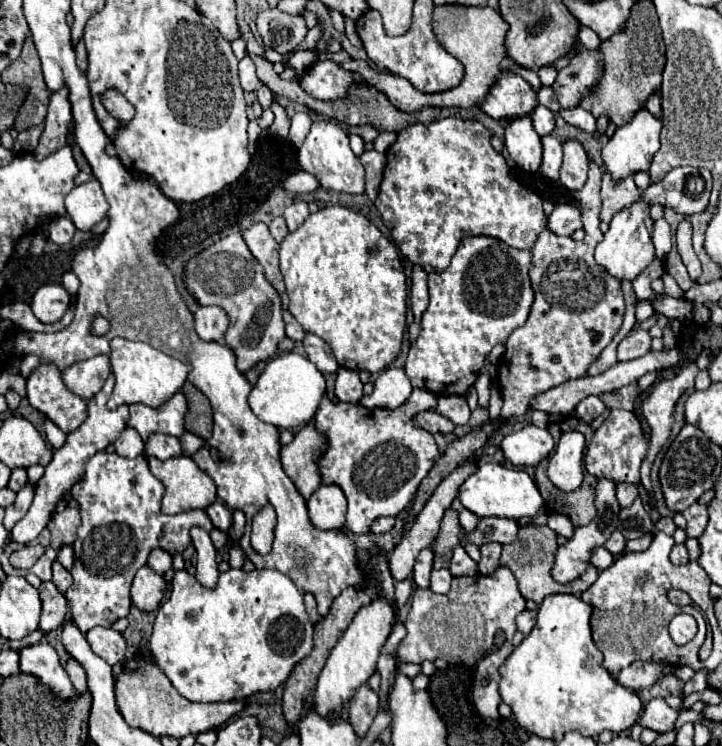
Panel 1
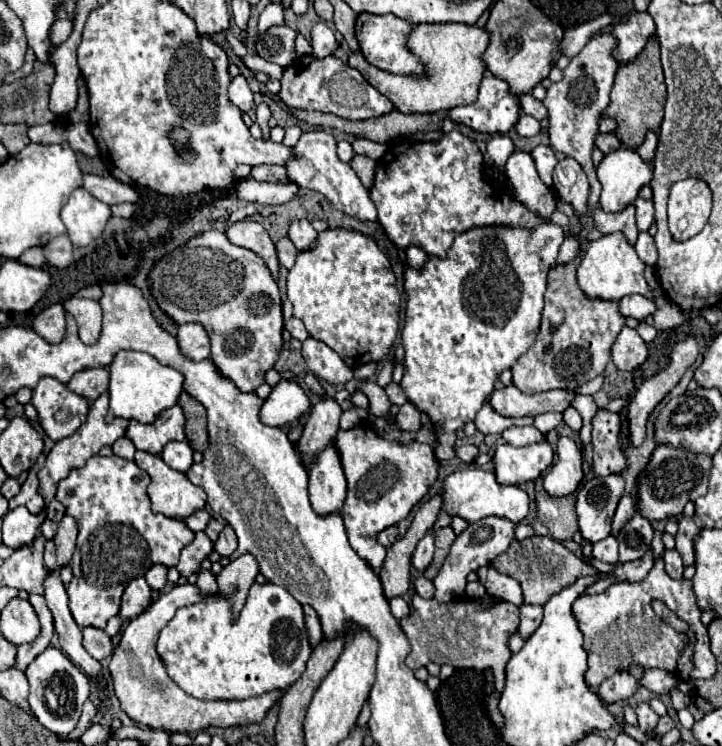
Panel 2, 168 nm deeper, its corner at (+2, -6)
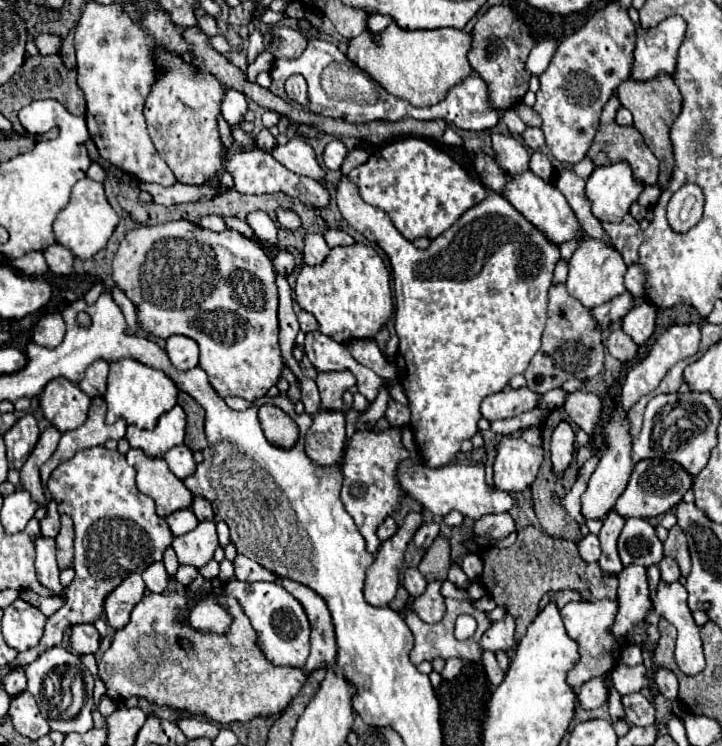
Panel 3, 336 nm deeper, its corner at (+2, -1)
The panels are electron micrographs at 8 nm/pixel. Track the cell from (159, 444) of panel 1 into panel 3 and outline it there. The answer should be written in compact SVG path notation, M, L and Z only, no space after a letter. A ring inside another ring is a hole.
M186 444L174 446L172 450L168 450L168 454L164 454L164 460L168 462L170 470L184 480L188 474L192 474L196 470L196 462L192 458L192 450Z

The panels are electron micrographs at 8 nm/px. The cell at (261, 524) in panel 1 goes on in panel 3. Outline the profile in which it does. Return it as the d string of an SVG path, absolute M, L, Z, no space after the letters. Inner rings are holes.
M224 584L200 590L192 590L190 586L186 586L182 590L174 590L168 594L144 596L134 606L130 622L122 630L116 630L110 648L104 652L98 664L98 674L104 680L106 694L112 700L120 702L138 696L146 698L150 704L156 704L160 708L168 706L184 710L188 714L202 714L220 724L250 722L256 716L270 716L282 712L290 704L290 700L298 694L298 690L306 680L306 674L300 668L272 666L262 656L262 652L256 646L256 632L248 622L248 616L244 614L238 600L226 594ZM204 598L216 598L216 602L220 602L220 606L224 606L228 614L232 614L232 626L228 628L228 634L200 634L198 630L192 630L192 626L188 626L188 610L192 610L192 606L196 606L196 602L202 602ZM178 636L188 636L192 648L184 650L178 642Z

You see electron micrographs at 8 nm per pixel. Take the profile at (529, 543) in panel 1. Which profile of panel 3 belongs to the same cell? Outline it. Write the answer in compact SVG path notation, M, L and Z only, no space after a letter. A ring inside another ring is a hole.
M526 526L518 532L518 540L510 548L486 548L482 552L484 572L480 582L498 606L506 606L508 614L516 620L516 642L526 634L526 628L538 614L538 602L552 590L580 590L584 600L616 598L618 580L604 578L598 562L584 562L574 542L552 538L534 526Z

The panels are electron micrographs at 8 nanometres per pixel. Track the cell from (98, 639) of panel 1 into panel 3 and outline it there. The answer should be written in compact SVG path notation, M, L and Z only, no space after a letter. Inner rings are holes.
M76 624L70 632L70 644L78 654L96 654L100 648L100 634L94 624Z

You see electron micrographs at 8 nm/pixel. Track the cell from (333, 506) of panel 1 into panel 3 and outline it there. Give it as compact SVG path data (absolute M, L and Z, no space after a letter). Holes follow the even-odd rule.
M318 410L306 434L306 454L316 466L342 466L344 460L344 412Z

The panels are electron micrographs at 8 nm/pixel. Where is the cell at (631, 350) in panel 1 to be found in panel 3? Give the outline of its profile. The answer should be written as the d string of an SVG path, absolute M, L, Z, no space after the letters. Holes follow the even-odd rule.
M612 330L608 336L608 352L620 362L628 362L636 356L638 344L624 330Z

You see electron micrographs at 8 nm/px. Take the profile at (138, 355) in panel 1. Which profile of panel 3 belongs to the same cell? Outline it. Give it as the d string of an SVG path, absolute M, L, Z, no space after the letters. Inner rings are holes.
M122 358L110 364L108 390L104 394L104 400L108 404L108 416L124 418L128 424L134 424L138 428L154 428L158 418L176 406L176 396L176 384L162 370L144 366L134 358Z

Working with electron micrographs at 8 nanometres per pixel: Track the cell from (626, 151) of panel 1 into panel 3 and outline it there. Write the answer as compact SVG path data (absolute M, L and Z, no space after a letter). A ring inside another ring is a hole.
M626 160L610 166L598 166L586 182L586 196L592 202L592 214L598 220L620 222L632 202L638 200L644 184L634 178Z

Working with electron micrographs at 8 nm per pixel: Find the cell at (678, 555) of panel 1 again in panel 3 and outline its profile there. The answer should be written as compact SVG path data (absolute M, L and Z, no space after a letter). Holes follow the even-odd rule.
M668 556L662 558L660 562L660 576L664 582L676 582L680 578L680 568L676 566L676 562Z

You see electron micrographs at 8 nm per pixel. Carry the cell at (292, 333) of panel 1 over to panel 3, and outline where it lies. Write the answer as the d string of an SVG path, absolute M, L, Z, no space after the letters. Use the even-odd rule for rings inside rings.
M300 312L300 314L298 314L298 322L300 322L300 330L302 330L304 334L318 328L318 322L316 322L316 318L314 318L310 312Z

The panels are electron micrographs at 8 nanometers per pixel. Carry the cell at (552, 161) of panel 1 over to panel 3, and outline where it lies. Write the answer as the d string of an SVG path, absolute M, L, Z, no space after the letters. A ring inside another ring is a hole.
M536 150L534 154L532 154L532 158L530 158L530 170L536 174L536 176L540 176L542 180L552 180L552 174L554 174L554 166L552 166L552 162L550 162L550 158L546 156L546 154L542 154L540 150Z

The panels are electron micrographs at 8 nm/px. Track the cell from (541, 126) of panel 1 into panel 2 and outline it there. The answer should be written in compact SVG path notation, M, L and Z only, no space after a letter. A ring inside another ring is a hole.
M520 115L514 129L522 137L534 137L534 135L540 133L540 123L536 119L532 119L530 115Z

